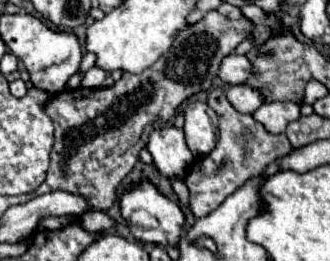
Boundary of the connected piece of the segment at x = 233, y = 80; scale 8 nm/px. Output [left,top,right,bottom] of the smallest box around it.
[219,54,251,84]

